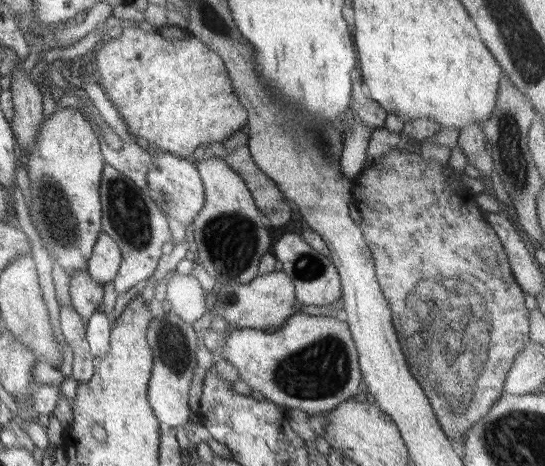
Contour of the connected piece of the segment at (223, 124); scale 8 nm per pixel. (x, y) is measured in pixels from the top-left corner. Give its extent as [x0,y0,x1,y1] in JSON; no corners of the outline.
[91,26,248,159]

